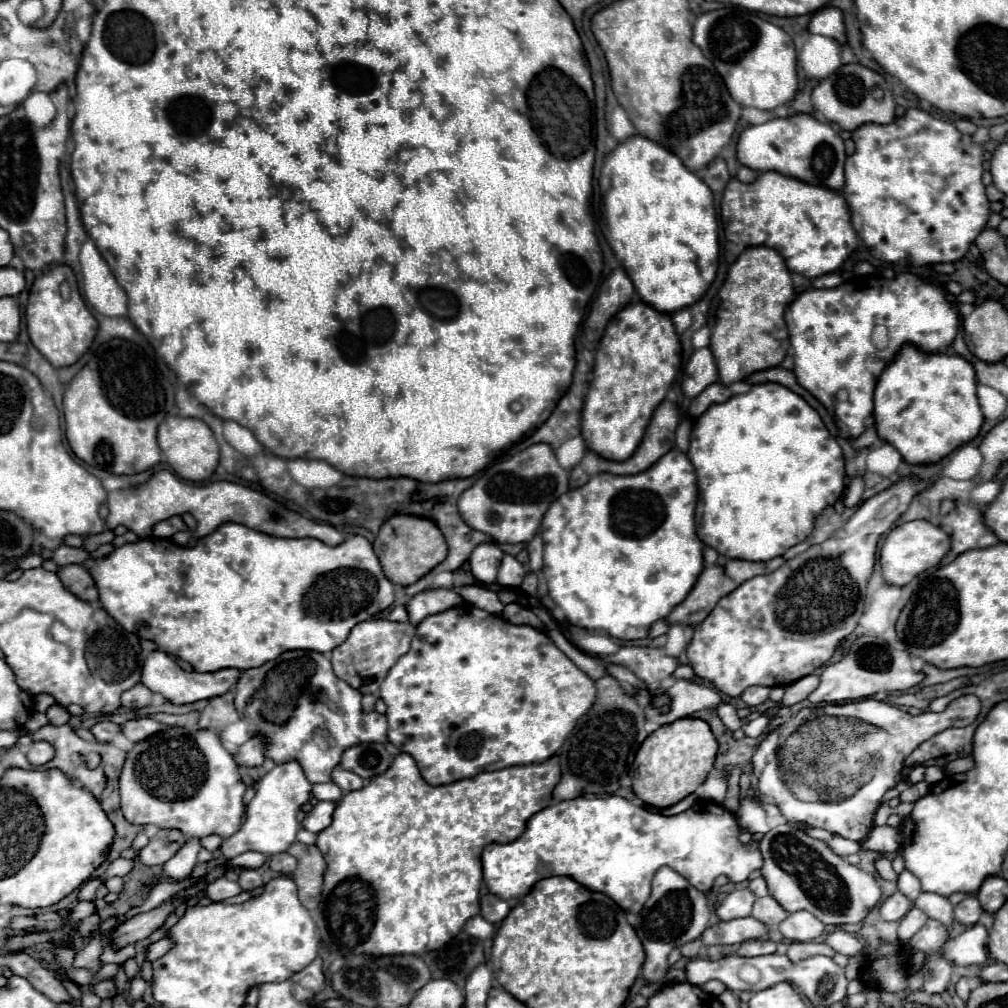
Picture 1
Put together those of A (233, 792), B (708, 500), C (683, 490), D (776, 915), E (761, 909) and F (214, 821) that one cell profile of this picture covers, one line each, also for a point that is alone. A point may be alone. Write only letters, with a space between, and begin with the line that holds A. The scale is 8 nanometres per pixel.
A F
B
C
D E

